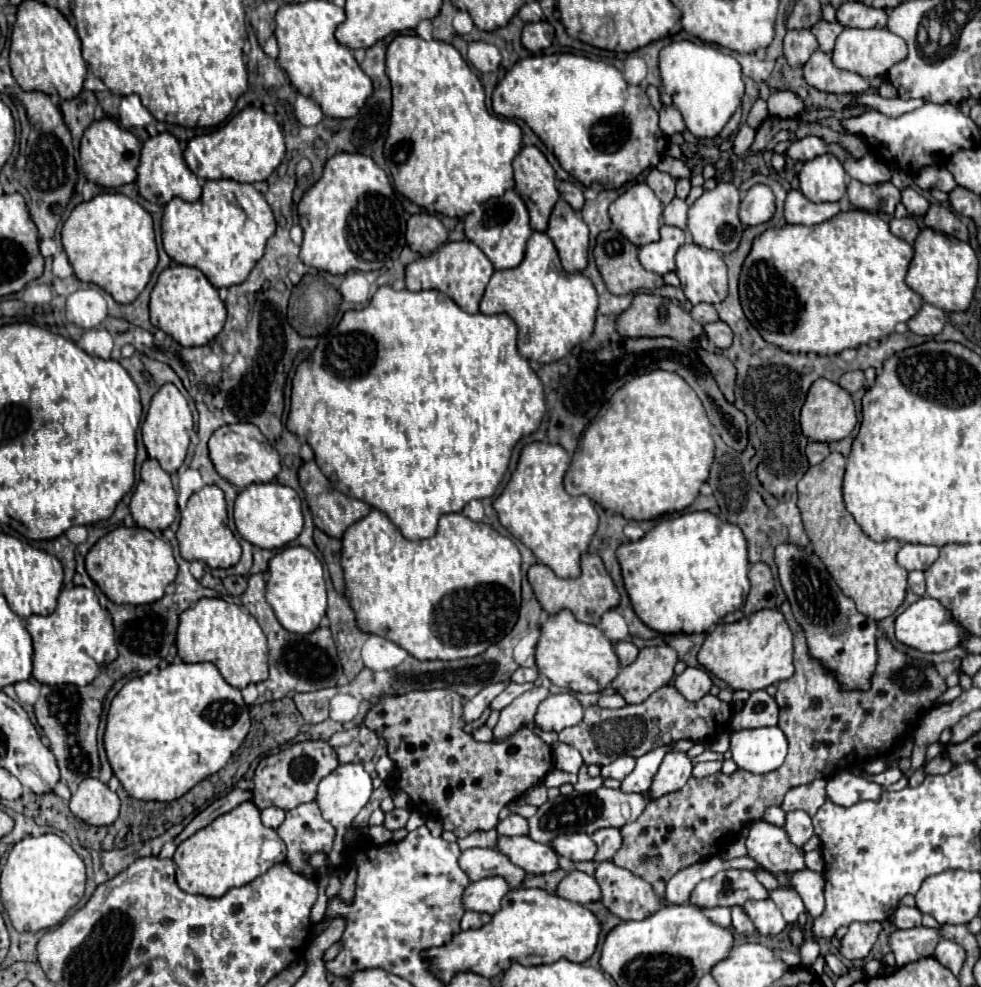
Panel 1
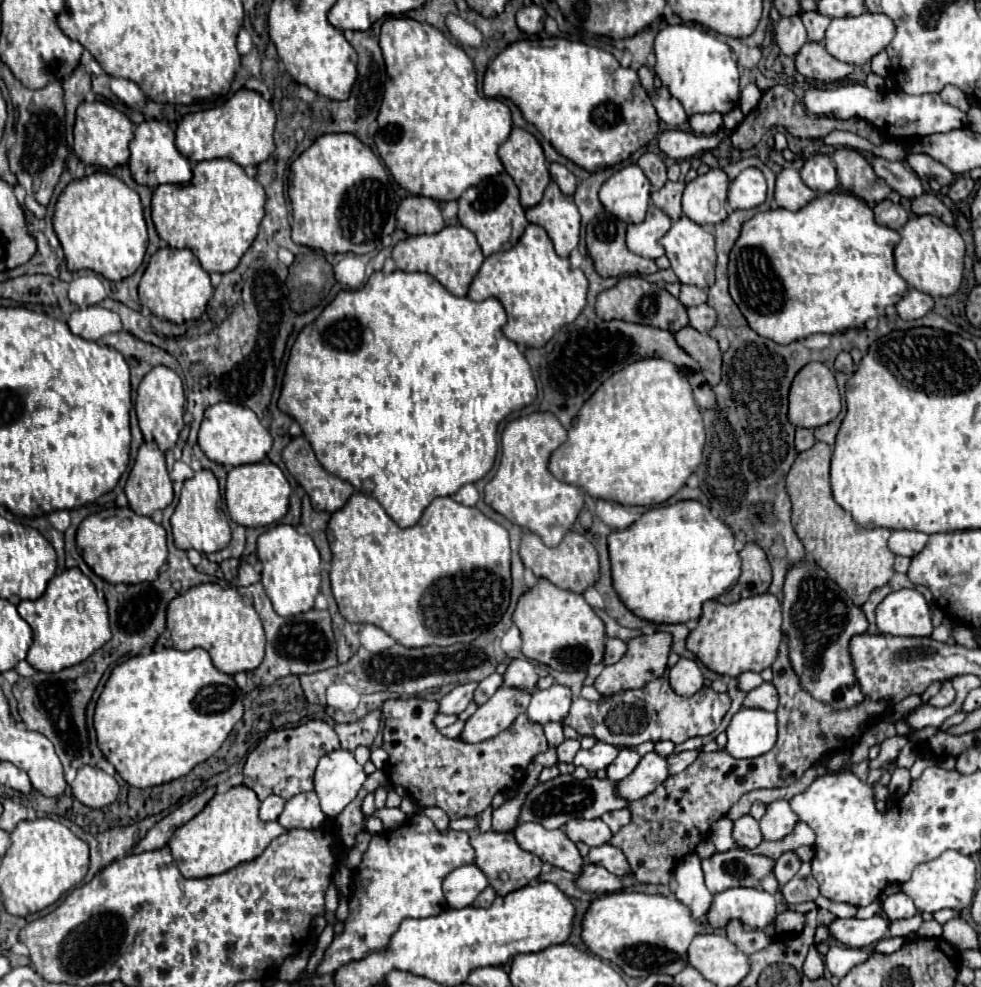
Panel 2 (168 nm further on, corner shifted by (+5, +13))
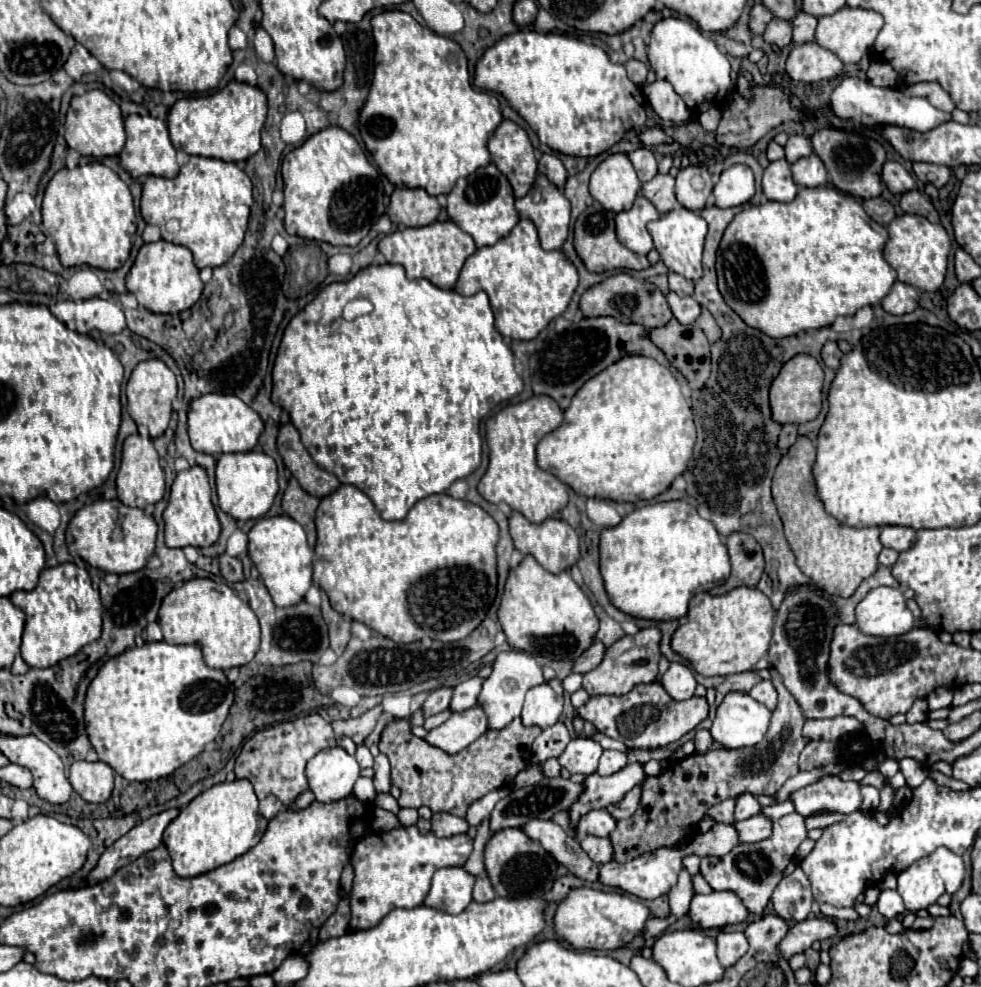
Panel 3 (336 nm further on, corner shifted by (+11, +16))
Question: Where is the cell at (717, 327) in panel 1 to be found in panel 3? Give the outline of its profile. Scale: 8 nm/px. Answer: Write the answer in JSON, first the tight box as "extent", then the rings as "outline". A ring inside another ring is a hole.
{"extent":[667,292,701,324],"outline":[[[669,292],[667,300],[669,300],[673,316],[681,324],[693,324],[701,316],[701,306],[691,296],[677,296],[675,292]]]}

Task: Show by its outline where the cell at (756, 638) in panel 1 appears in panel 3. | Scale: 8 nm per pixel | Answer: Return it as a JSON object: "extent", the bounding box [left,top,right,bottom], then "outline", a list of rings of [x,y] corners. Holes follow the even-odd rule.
{"extent":[671,586,775,676],"outline":[[[741,586],[723,596],[711,596],[711,594],[703,592],[703,594],[697,594],[691,598],[687,622],[675,630],[671,648],[677,654],[681,654],[685,660],[689,660],[693,664],[693,668],[703,676],[727,676],[727,674],[735,674],[735,672],[747,672],[747,670],[755,668],[755,664],[769,650],[773,616],[775,616],[775,610],[771,606],[771,600],[759,588]]]}

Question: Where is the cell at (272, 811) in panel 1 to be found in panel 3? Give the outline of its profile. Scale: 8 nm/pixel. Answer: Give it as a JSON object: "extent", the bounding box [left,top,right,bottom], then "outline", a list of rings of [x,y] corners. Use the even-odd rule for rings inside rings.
{"extent":[259,796,283,820],"outline":[[[267,796],[265,800],[259,802],[259,812],[261,812],[267,820],[271,820],[281,808],[283,808],[283,804],[281,804],[275,796]]]}

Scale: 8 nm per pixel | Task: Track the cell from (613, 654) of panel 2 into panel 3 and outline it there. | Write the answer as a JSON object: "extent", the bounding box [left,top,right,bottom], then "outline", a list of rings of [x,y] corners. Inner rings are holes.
{"extent":[573,640,605,674],"outline":[[[595,640],[593,642],[593,646],[581,656],[581,658],[577,658],[575,660],[575,666],[573,666],[573,670],[575,672],[581,672],[581,674],[585,674],[585,672],[589,672],[589,670],[593,670],[595,666],[599,666],[601,664],[601,660],[603,660],[603,656],[605,656],[605,646],[603,646],[603,642],[599,642],[599,640]]]}

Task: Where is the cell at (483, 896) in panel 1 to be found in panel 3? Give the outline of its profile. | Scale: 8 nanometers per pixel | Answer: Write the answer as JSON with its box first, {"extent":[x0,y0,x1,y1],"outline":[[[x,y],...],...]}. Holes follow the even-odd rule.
{"extent":[425,866,475,914],"outline":[[[463,866],[439,868],[433,876],[431,890],[425,898],[425,906],[453,914],[463,912],[471,902],[473,884],[475,884],[475,876],[465,872]]]}

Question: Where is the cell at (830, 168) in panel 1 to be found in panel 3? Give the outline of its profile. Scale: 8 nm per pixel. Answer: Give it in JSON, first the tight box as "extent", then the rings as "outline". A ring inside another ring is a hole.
{"extent":[791,154,827,188],"outline":[[[817,154],[799,158],[791,166],[791,172],[793,172],[793,180],[797,186],[815,188],[815,186],[827,184],[827,170],[825,170],[825,164],[821,164],[821,158]]]}

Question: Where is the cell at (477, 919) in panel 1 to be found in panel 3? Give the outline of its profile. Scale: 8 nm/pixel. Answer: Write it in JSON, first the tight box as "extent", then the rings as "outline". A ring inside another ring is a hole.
{"extent":[473,878,495,902],"outline":[[[477,878],[475,888],[473,888],[473,900],[475,902],[489,902],[493,898],[495,898],[495,892],[493,892],[489,878]]]}

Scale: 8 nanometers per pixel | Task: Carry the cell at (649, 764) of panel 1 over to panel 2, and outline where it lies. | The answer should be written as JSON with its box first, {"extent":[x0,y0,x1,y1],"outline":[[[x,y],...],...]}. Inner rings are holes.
{"extent":[607,749,641,783],"outline":[[[623,749],[623,751],[617,755],[617,759],[607,767],[607,779],[609,779],[611,783],[617,783],[617,781],[625,779],[625,777],[637,767],[639,759],[641,759],[641,757],[639,757],[635,751]]]}

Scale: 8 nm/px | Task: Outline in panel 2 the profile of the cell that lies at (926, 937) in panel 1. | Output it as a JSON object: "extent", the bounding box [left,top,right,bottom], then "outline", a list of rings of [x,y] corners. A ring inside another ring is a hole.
{"extent":[827,915,887,949],"outline":[[[875,915],[871,919],[833,919],[827,929],[833,941],[839,941],[847,947],[863,949],[883,939],[887,931],[887,921],[881,915]]]}

